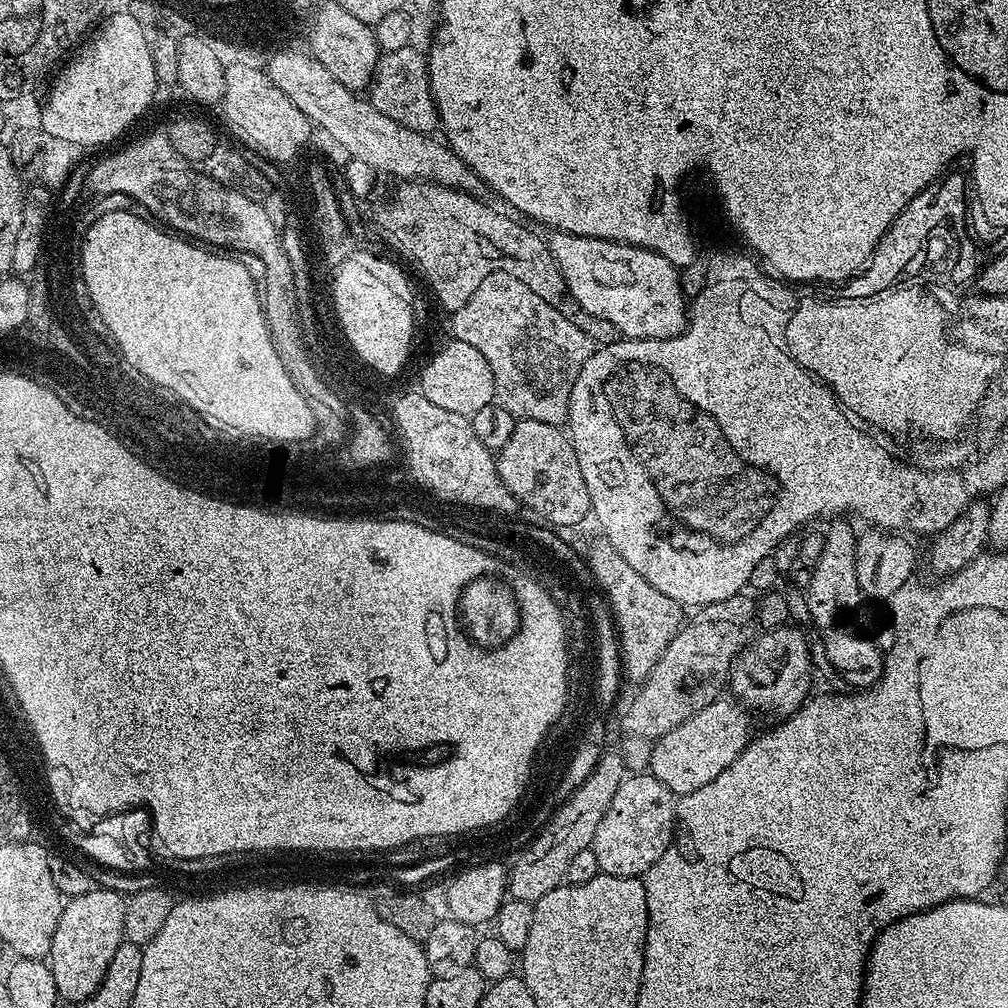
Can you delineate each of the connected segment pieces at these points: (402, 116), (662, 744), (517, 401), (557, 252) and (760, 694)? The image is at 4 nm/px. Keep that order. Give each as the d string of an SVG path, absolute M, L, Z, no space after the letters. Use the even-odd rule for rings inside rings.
M416 46L390 50L381 55L376 61L376 72L372 76L370 99L375 108L386 114L386 118L394 118L394 122L410 130L425 134L437 131L438 117L428 81L428 62L425 53L419 52Z
M727 698L710 702L710 706L702 706L698 714L686 718L682 726L674 726L674 730L653 743L652 751L648 753L647 771L670 789L673 797L702 790L706 782L712 782L738 754L742 754L750 739L749 713L736 704L731 704Z
M491 272L478 282L478 288L470 294L470 298L456 312L451 313L452 333L455 339L474 346L482 358L490 365L490 374L494 374L494 400L505 408L517 420L533 420L557 426L568 419L568 398L570 390L578 376L578 370L590 358L594 345L574 322L569 322L550 306L550 302L542 302L534 290L522 286L518 278L510 278L505 272Z
M553 231L546 241L552 258L566 282L569 296L575 298L577 306L586 310L586 314L594 314L594 318L606 318L606 322L610 322L610 326L614 326L621 337L629 340L665 340L684 331L686 297L681 273L675 264L671 264L657 252L633 244L619 244L613 240L590 238L569 232Z
M781 626L764 630L764 633L757 640L755 637L745 647L742 655L739 657L738 663L733 667L730 673L730 688L733 688L741 696L739 699L749 709L765 708L766 711L773 712L776 718L783 718L785 716L793 716L804 704L804 701L809 699L810 693L813 691L813 689L811 690L812 656L808 653L807 638L798 629L792 627Z

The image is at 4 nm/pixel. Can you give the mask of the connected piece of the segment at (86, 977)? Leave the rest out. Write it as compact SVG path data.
M94 886L86 894L71 897L61 907L58 924L54 930L52 945L46 957L46 963L54 976L56 995L61 1001L88 1000L98 990L102 978L106 974L106 966L110 966L110 958L114 958L114 950L124 940L122 930L122 910L124 909L124 896L109 888Z

